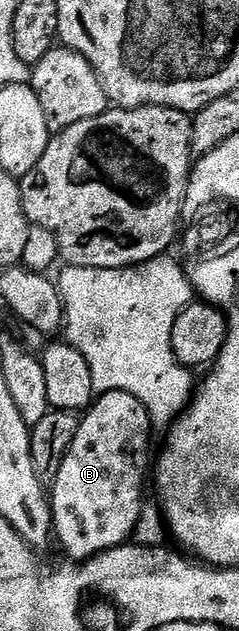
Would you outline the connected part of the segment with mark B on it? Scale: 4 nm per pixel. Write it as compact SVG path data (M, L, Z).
M104 392L95 399L94 403L86 409L84 415L78 421L78 429L76 430L76 438L71 442L69 448L66 449L66 456L62 459L60 470L55 474L52 481L52 495L49 497L50 511L54 513L54 531L53 535L62 543L62 548L67 552L69 559L74 562L83 560L91 560L93 556L100 555L101 552L107 552L113 548L118 548L121 544L127 543L135 535L138 522L144 515L142 509L142 491L146 488L146 467L151 467L152 456L150 460L150 431L152 425L148 410L139 400L132 394L127 392Z

